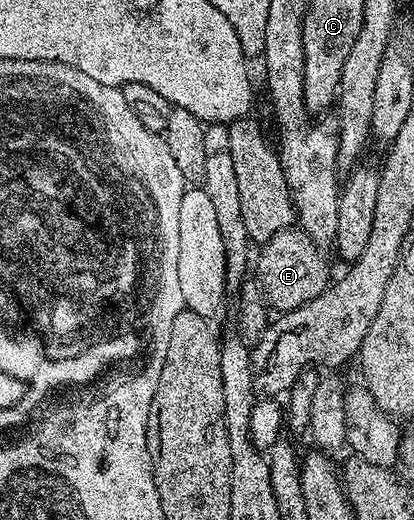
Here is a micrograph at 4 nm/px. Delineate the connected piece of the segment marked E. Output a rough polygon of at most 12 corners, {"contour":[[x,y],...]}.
{"contour":[[295,226],[254,271],[269,308],[293,311],[330,285],[325,252]]}

